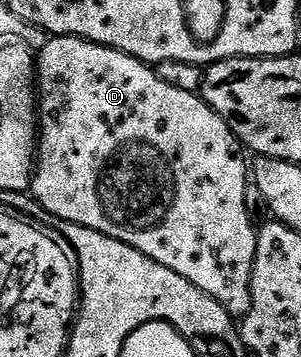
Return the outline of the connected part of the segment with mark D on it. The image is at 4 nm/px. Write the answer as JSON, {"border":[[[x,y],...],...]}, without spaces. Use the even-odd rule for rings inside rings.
{"border":[[[74,35],[53,36],[48,41],[48,45],[44,45],[44,49],[37,52],[36,87],[40,92],[36,99],[40,116],[40,134],[36,148],[32,194],[38,204],[48,209],[48,213],[64,221],[72,221],[76,225],[96,229],[96,233],[104,233],[116,241],[124,241],[132,245],[132,249],[152,257],[152,261],[192,281],[196,289],[208,293],[208,297],[216,300],[228,314],[234,316],[235,320],[245,319],[248,309],[252,309],[252,269],[256,261],[258,233],[255,224],[251,223],[248,217],[246,204],[248,155],[232,133],[230,126],[202,100],[201,94],[176,89],[176,85],[168,85],[168,81],[160,81],[157,70],[151,64],[141,63],[136,57],[123,51],[99,43],[90,43],[86,39],[77,39]]]}

